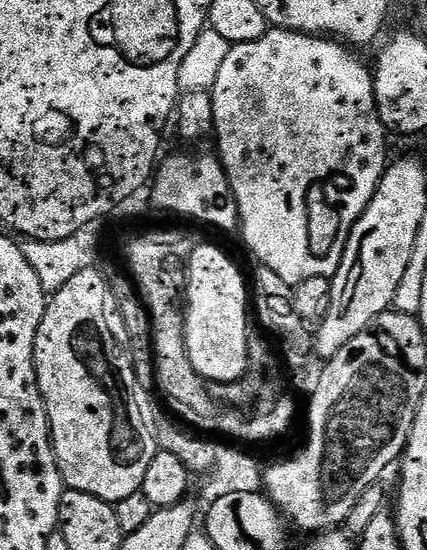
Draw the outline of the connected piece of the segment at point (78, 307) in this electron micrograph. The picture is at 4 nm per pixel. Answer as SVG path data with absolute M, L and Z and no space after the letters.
M93 266L85 267L64 289L60 289L55 295L49 296L44 313L44 321L40 321L40 329L36 333L36 345L34 346L34 368L38 378L38 388L42 394L42 400L46 402L46 416L50 422L50 439L54 442L54 456L58 458L58 468L62 474L63 484L71 491L80 493L92 493L92 497L100 497L111 505L121 501L124 497L132 497L132 493L142 490L144 473L148 473L148 465L152 465L152 457L159 453L159 445L154 440L154 430L150 424L148 414L147 392L142 390L140 381L134 372L134 356L130 354L130 348L121 338L114 336L114 323L110 320L110 311L106 308L108 303L108 288L106 276L101 270L94 271Z

